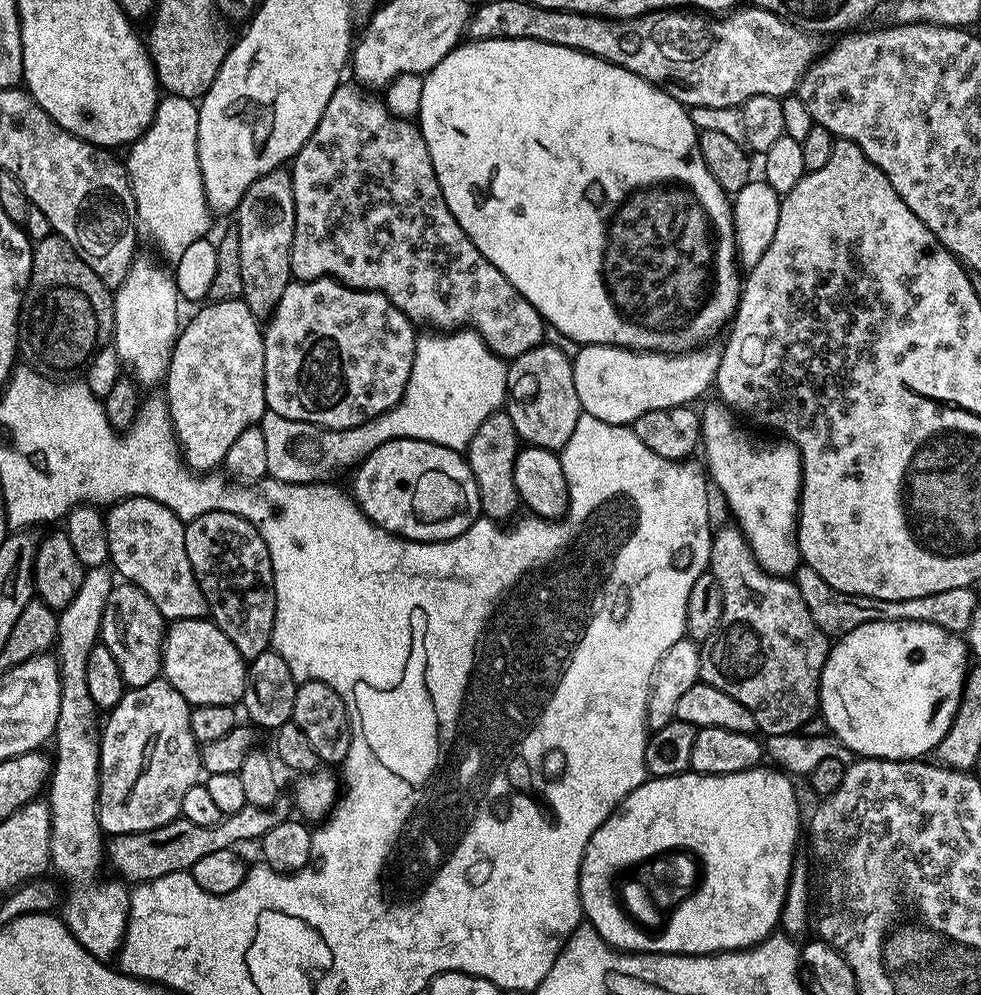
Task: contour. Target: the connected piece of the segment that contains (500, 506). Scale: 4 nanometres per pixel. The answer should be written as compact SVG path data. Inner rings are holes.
M507 410L490 414L490 418L478 426L474 438L470 438L466 459L478 486L481 513L489 519L497 522L511 521L517 515L516 508L521 507L520 495L514 486L514 462L521 447L520 435L514 430L514 422Z

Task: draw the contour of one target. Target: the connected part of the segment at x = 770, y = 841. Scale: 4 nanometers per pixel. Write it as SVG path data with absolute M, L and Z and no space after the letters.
M757 766L734 774L701 776L691 770L677 776L657 776L645 779L620 805L594 830L584 851L580 867L580 906L587 923L598 930L610 947L622 952L669 952L675 956L712 956L715 952L742 952L761 944L777 931L780 911L788 893L792 865L796 852L796 839L802 836L800 804L796 801L796 788L791 775L775 767Z

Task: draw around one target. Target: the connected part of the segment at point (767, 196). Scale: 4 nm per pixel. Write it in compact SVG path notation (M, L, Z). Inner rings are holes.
M785 134L770 146L768 152L763 153L764 180L749 179L742 190L734 194L732 200L732 225L736 231L736 255L739 263L745 269L753 268L766 254L766 246L774 238L774 230L778 230L778 210L780 209L781 194L794 190L798 182L806 175L802 162L802 146L800 141L790 138Z

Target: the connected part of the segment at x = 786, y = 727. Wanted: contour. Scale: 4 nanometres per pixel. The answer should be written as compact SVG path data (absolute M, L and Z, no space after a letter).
M729 526L729 528L717 527L713 531L708 568L714 574L714 578L718 578L718 586L722 586L722 618L718 622L712 637L703 641L700 649L700 680L710 686L718 686L718 690L726 690L726 694L730 694L730 698L742 702L742 706L746 706L746 710L750 710L750 714L754 714L757 729L761 733L764 731L763 735L765 737L799 733L804 728L803 724L810 723L812 715L814 717L817 715L820 706L820 679L828 657L829 636L816 625L814 618L810 618L810 610L806 610L806 602L802 602L802 594L798 590L795 579L786 576L775 576L767 572L754 558L746 538L740 533L739 528L735 526Z

